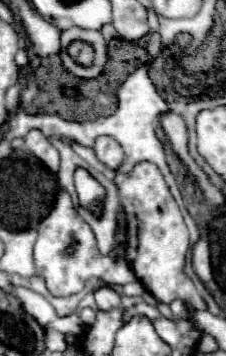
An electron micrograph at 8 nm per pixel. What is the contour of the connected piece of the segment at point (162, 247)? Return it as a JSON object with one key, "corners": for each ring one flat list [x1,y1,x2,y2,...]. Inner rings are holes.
{"corners":[[137,162,129,174,117,174,113,184,119,190,119,202,127,212,125,258,137,280,147,290,151,286,151,294,159,302,171,304,173,300,187,300,197,310,207,310,205,300,195,290,191,278,183,272,185,256,189,250,189,232,161,170,153,162]]}

